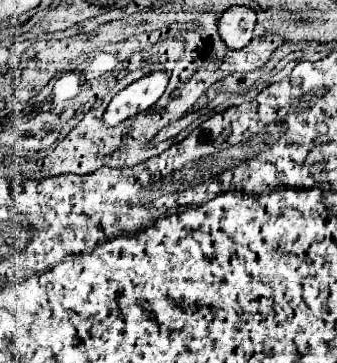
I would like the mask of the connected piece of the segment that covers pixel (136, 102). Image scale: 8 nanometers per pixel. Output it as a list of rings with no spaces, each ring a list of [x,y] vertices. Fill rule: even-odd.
[[[151,71],[143,75],[141,79],[133,81],[111,99],[103,115],[103,121],[113,127],[131,115],[149,109],[163,95],[167,83],[169,83],[167,71]]]

